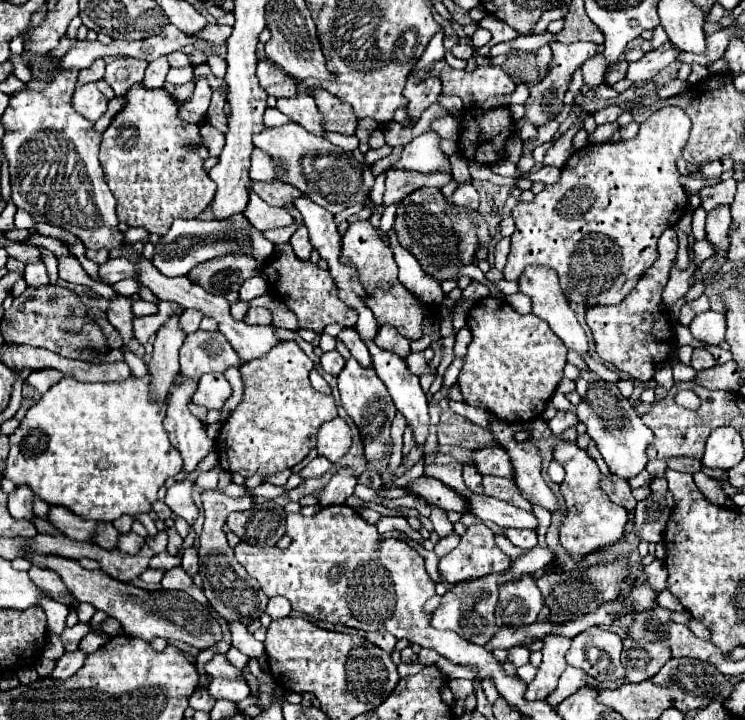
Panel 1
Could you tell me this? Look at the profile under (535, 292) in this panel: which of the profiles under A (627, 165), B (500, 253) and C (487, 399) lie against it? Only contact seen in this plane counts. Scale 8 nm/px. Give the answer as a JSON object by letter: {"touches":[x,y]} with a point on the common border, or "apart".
{"A":{"touches":[554,271]},"B":"apart","C":{"touches":[550,329]}}

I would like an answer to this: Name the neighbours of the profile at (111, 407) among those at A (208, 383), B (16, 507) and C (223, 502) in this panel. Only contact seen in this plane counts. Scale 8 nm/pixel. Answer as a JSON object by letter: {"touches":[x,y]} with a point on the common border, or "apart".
{"A":"apart","B":{"touches":[27,486]},"C":"apart"}

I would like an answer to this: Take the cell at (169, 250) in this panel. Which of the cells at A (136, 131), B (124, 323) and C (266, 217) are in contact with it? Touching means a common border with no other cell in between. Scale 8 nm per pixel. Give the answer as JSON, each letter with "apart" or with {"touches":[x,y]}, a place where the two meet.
{"A":{"touches":[174,220]},"B":"apart","C":{"touches":[251,223]}}

